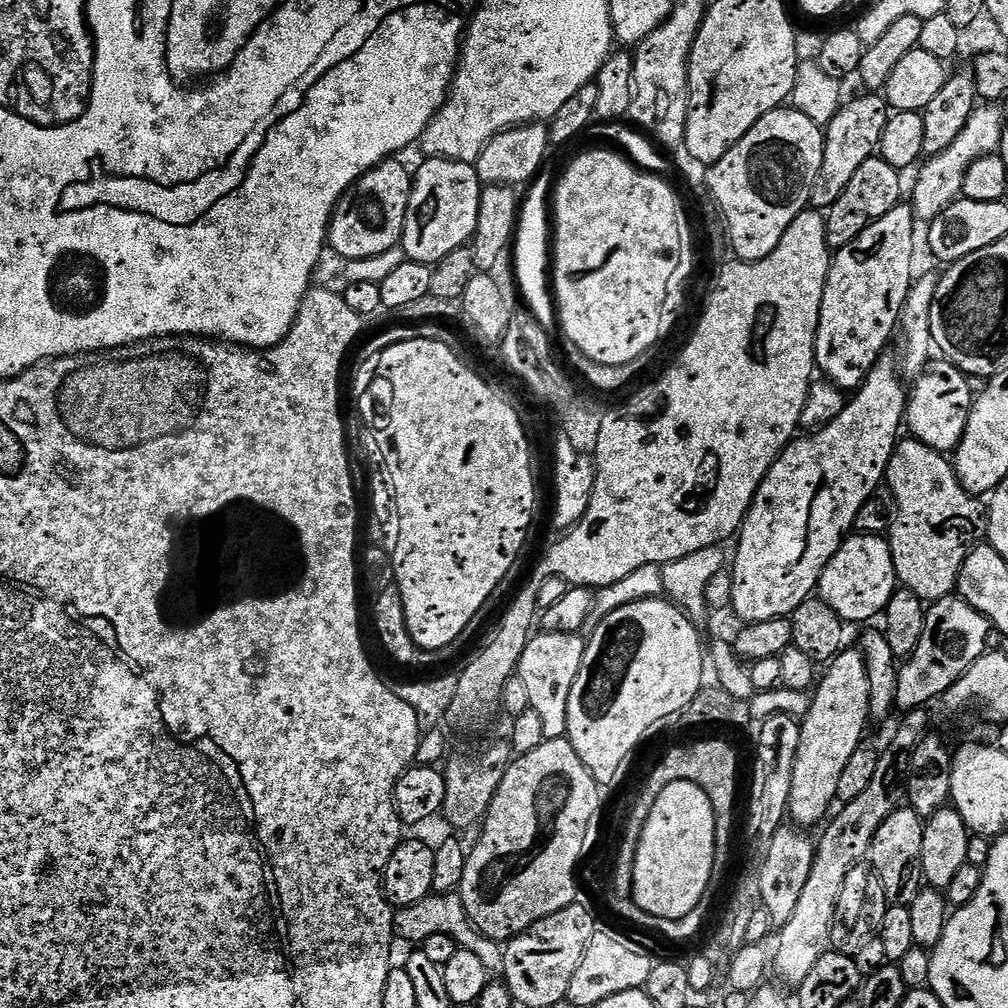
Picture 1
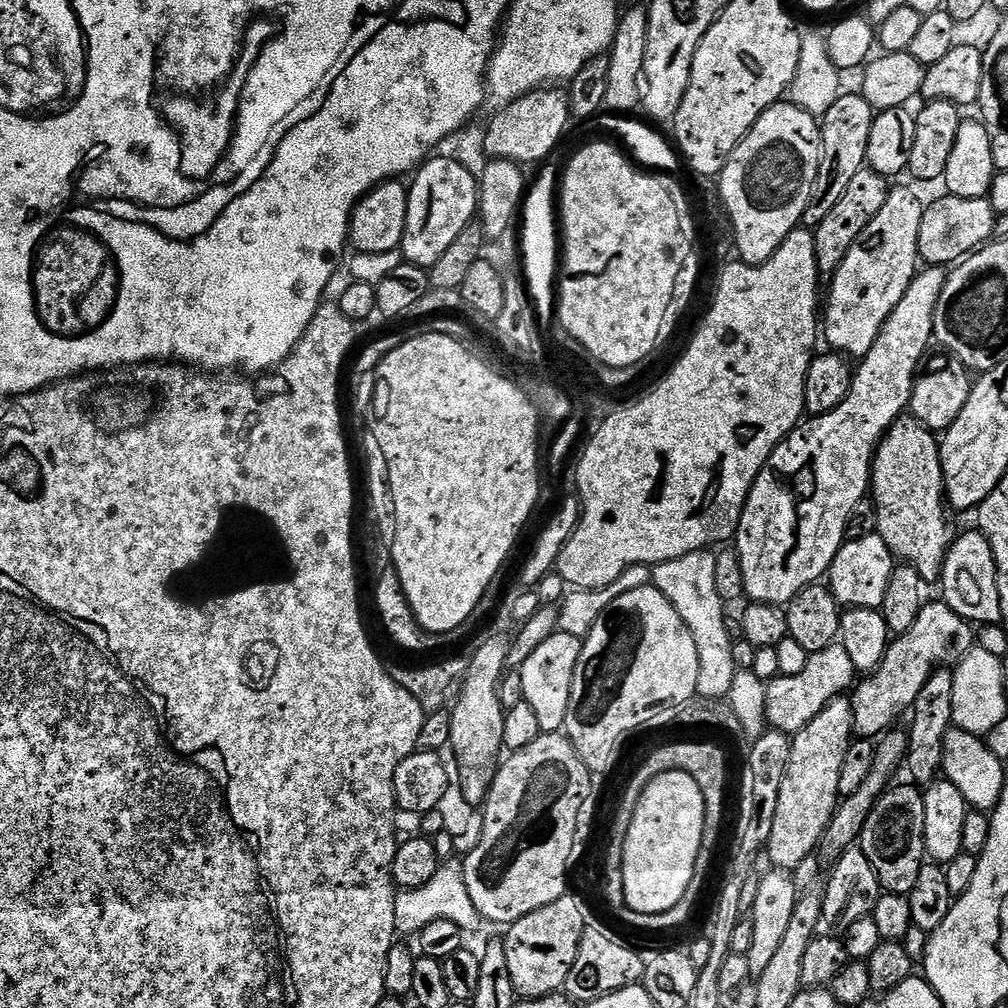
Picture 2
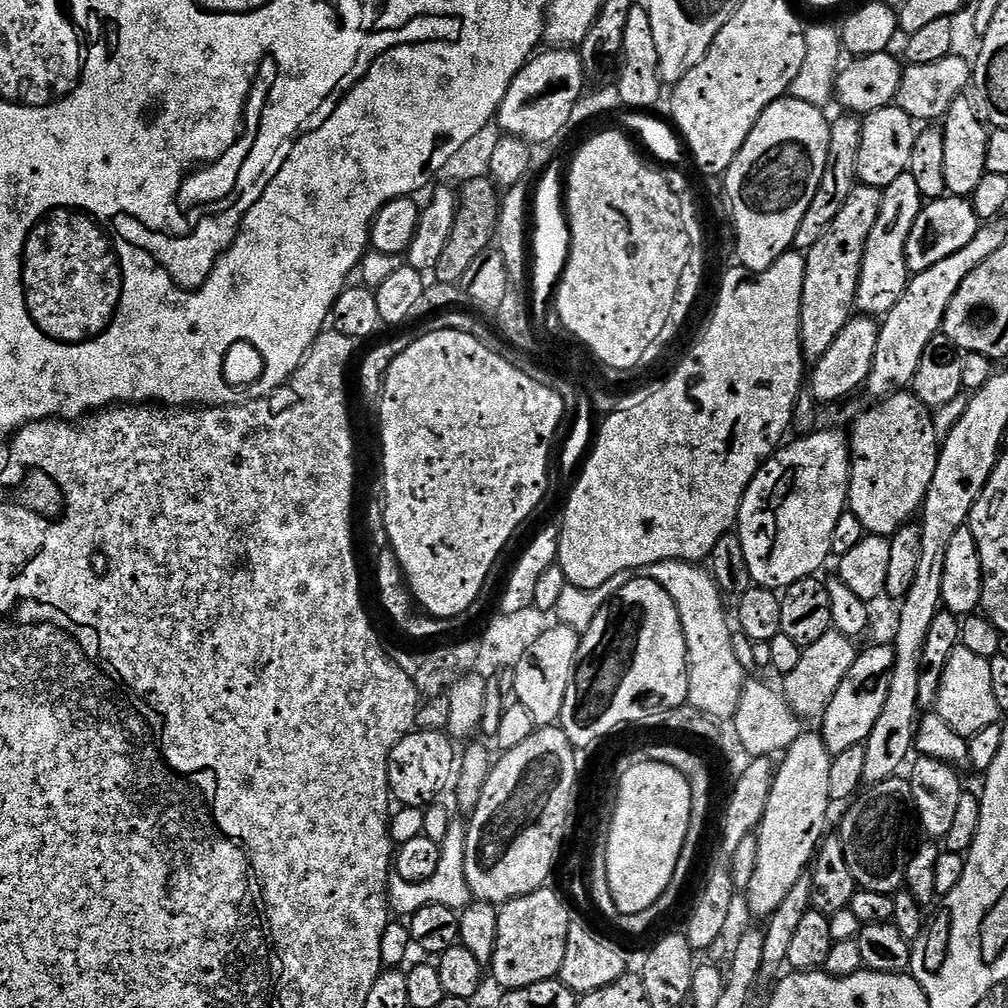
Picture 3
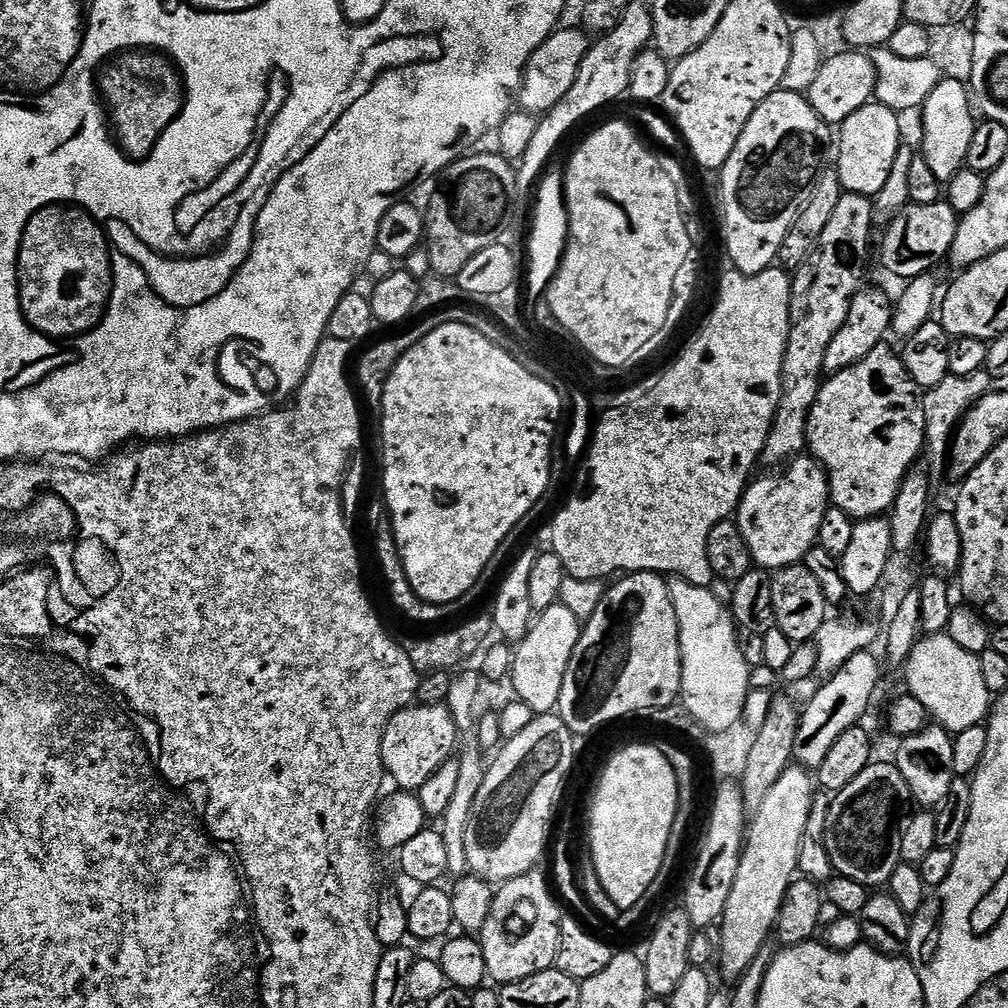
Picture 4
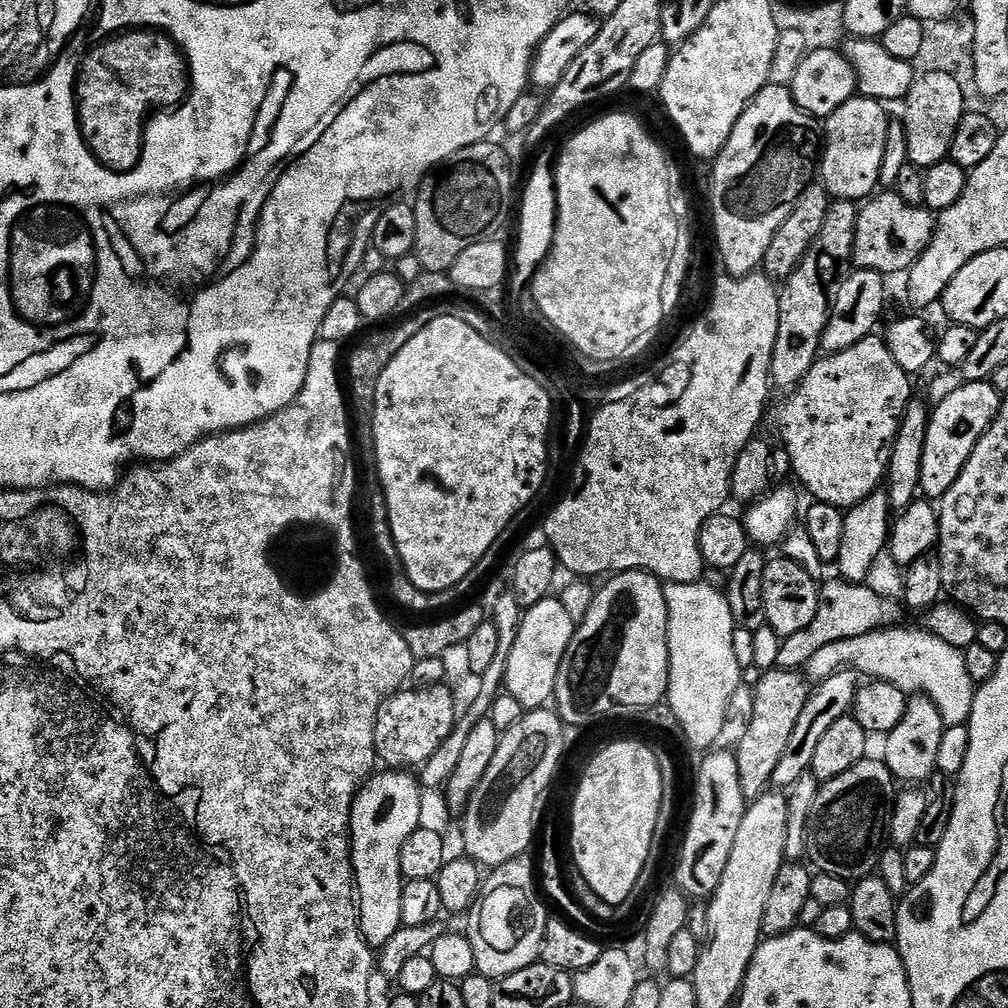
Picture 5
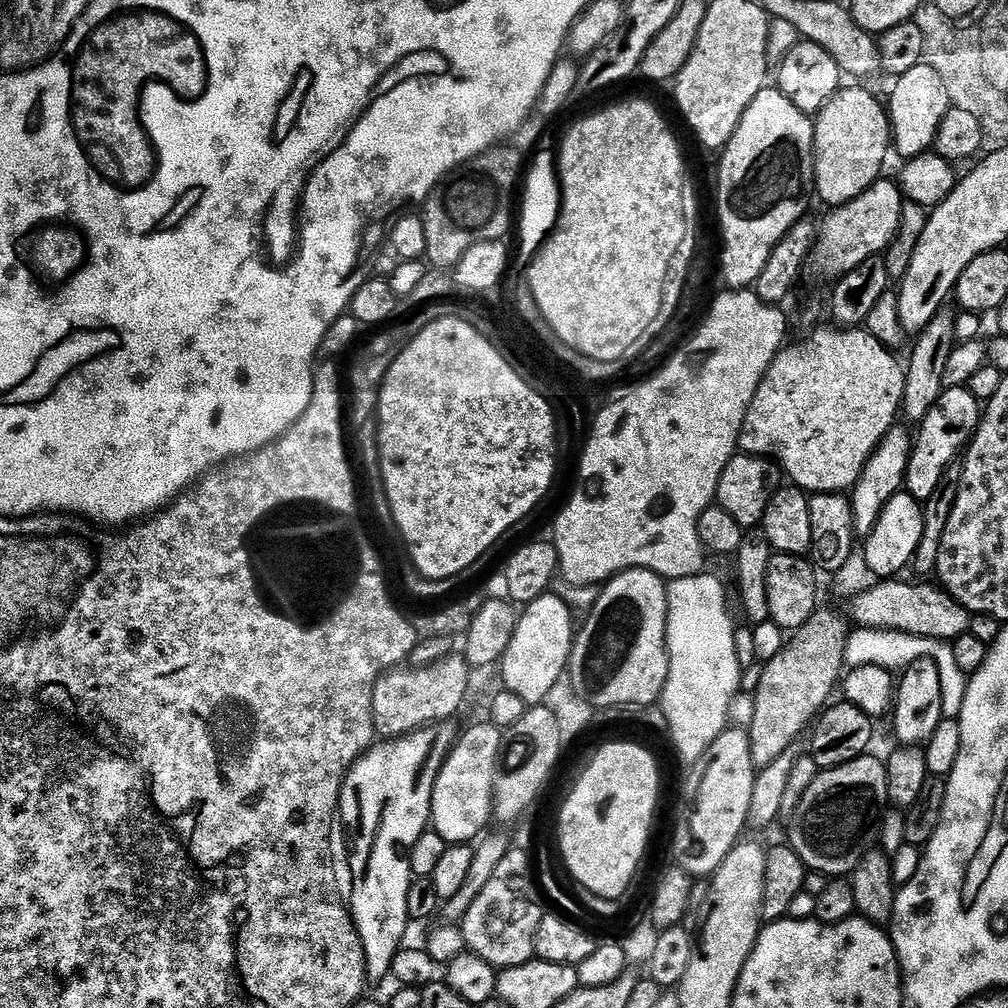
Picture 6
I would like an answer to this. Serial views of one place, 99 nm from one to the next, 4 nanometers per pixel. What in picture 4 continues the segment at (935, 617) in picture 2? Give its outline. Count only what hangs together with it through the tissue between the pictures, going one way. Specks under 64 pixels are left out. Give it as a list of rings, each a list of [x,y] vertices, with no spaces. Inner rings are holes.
[[[868,650],[854,654],[839,670],[823,681],[825,684],[813,694],[812,701],[805,706],[804,712],[802,708],[798,716],[798,726],[804,732],[820,732],[820,736],[812,736],[809,744],[799,741],[800,760],[808,756],[808,752],[816,756],[816,752],[830,750],[830,746],[834,746],[834,742],[838,742],[838,738],[842,738],[848,728],[855,728],[863,721],[860,719],[867,714],[868,707],[876,696],[876,687],[880,684],[880,664],[871,654]]]

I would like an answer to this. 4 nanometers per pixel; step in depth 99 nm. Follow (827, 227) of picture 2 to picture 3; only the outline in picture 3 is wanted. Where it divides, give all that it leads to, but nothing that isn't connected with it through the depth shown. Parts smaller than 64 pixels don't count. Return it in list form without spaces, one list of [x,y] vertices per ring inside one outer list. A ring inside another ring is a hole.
[[[857,183],[850,190],[850,198],[846,198],[834,222],[830,222],[826,234],[822,234],[822,239],[814,242],[814,246],[804,256],[800,348],[804,351],[805,361],[820,360],[822,354],[830,350],[834,338],[838,338],[849,320],[853,319],[862,258],[870,230],[874,230],[874,222],[878,222],[878,210],[882,210],[883,197],[881,189]]]

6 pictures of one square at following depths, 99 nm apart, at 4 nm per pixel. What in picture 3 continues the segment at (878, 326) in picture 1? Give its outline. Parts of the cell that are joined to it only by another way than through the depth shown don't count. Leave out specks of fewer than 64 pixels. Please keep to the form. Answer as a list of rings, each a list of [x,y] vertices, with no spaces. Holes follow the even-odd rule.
[[[912,172],[898,174],[898,178],[894,178],[894,182],[890,182],[890,186],[886,186],[882,191],[882,210],[878,210],[878,222],[874,222],[874,230],[870,230],[870,238],[866,242],[856,290],[855,311],[869,318],[887,316],[888,311],[896,305],[898,298],[906,290],[910,279],[904,257],[906,238],[910,238],[910,230],[922,207],[922,197],[914,183]]]

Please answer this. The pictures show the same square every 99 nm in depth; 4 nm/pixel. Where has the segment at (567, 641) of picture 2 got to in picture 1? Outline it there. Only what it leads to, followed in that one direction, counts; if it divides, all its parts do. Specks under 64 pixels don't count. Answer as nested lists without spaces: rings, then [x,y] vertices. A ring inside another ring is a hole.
[[[541,631],[531,637],[521,656],[518,675],[527,687],[530,708],[542,717],[542,730],[546,740],[567,737],[570,690],[582,666],[585,643],[585,637],[575,632]]]

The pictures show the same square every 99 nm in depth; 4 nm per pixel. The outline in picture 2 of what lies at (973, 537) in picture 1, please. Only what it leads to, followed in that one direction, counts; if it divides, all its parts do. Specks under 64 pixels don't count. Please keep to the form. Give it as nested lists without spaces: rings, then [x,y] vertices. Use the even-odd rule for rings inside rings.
[[[911,414],[896,420],[872,459],[870,499],[876,507],[875,535],[886,542],[897,561],[909,564],[926,582],[940,579],[940,570],[954,531],[948,525],[940,446],[931,428]]]

